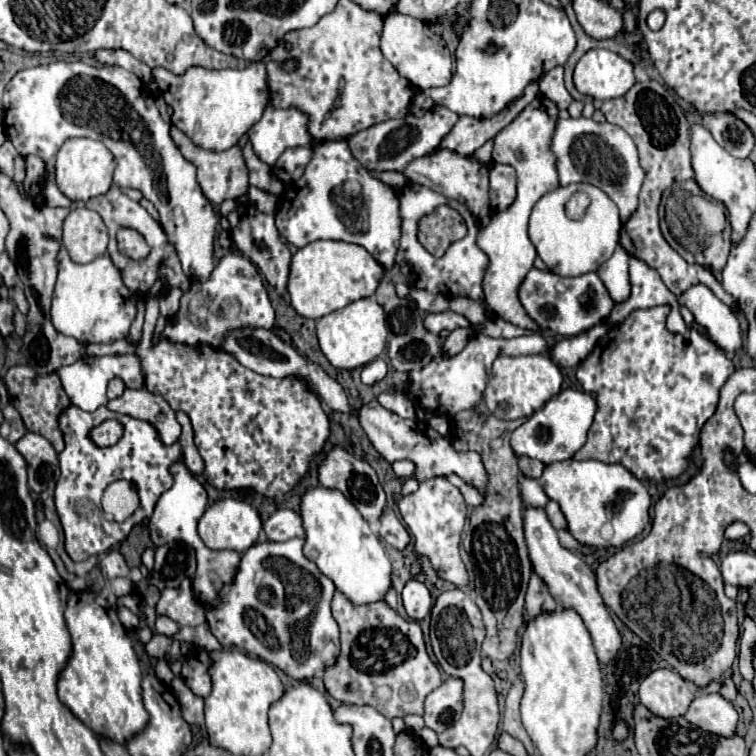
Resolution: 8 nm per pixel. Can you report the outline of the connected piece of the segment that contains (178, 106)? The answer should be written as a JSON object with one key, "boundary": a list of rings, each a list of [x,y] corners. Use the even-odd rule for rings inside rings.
{"boundary":[[[257,61],[247,69],[221,69],[211,71],[191,67],[183,75],[173,75],[163,67],[153,69],[153,79],[159,83],[163,99],[173,107],[173,125],[189,135],[199,147],[209,151],[225,151],[255,125],[265,105],[269,103],[265,63]]]}

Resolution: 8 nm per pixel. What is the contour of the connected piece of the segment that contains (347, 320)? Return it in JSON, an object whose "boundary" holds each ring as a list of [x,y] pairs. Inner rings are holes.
{"boundary":[[[365,297],[337,309],[317,321],[317,339],[323,355],[337,369],[355,369],[375,361],[387,345],[387,321],[385,311],[373,297]]]}

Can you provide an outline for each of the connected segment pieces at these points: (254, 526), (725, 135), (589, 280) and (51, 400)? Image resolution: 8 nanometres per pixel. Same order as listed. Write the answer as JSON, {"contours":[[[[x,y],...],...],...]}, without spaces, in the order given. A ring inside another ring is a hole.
{"contours":[[[[235,497],[217,499],[199,519],[199,535],[209,549],[245,551],[257,543],[261,529],[263,529],[263,521],[261,521],[259,511],[249,501],[235,499]]],[[[705,113],[703,123],[713,139],[733,157],[749,157],[755,137],[745,123],[735,119],[731,113]]],[[[531,269],[519,287],[519,301],[525,305],[527,315],[541,327],[551,329],[563,337],[573,337],[589,331],[597,323],[605,321],[613,309],[613,299],[609,297],[605,285],[597,273],[585,273],[579,277],[559,277],[551,271]]],[[[17,365],[17,367],[11,367],[7,371],[5,385],[7,385],[7,391],[9,391],[9,403],[19,411],[27,431],[43,435],[49,443],[53,443],[57,453],[61,453],[65,449],[65,441],[63,441],[63,433],[59,429],[59,417],[71,405],[71,401],[69,401],[67,393],[63,391],[57,373],[37,375],[37,371],[33,367]]]]}

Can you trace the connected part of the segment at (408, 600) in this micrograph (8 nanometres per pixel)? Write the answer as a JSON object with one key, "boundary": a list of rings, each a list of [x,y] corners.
{"boundary":[[[411,579],[405,585],[401,597],[403,597],[403,605],[405,605],[407,615],[411,619],[415,619],[415,621],[421,621],[431,611],[431,595],[429,595],[429,589],[423,583],[415,581],[415,579]]]}

